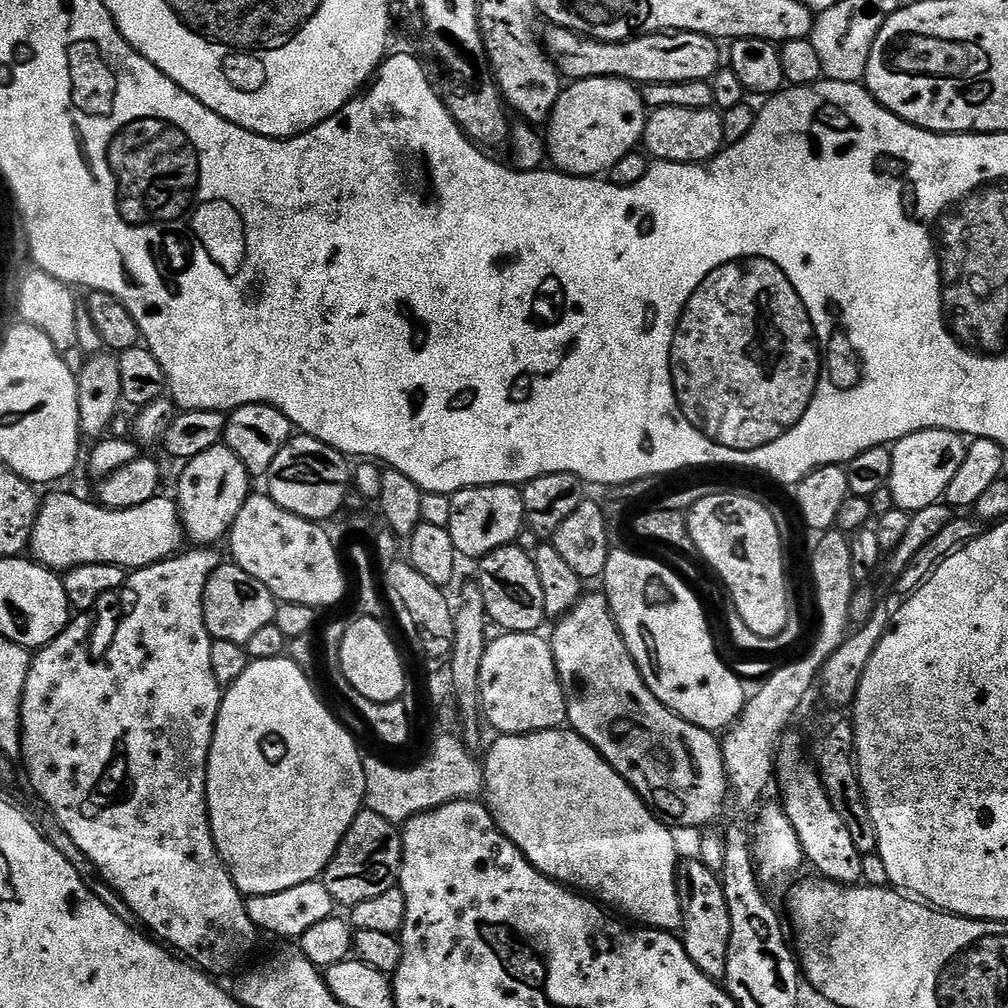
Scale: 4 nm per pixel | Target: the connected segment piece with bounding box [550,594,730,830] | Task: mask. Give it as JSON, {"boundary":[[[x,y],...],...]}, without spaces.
{"boundary":[[[591,594],[585,595],[565,614],[565,616],[560,617],[558,623],[553,628],[556,629],[553,630],[552,636],[550,635],[552,657],[556,663],[556,673],[560,675],[560,685],[564,688],[564,695],[568,698],[567,723],[571,725],[583,740],[589,740],[591,744],[604,755],[604,761],[606,761],[606,763],[608,763],[608,765],[611,766],[642,799],[644,799],[645,804],[647,804],[665,824],[676,830],[681,830],[680,828],[700,827],[700,829],[703,829],[705,826],[708,826],[703,826],[703,824],[708,824],[711,820],[718,819],[720,811],[724,808],[724,799],[727,798],[728,800],[730,796],[728,778],[726,770],[724,769],[721,741],[717,739],[713,733],[707,732],[705,728],[699,728],[690,722],[686,722],[680,716],[675,716],[665,704],[658,702],[658,698],[654,698],[654,694],[646,686],[646,682],[642,678],[642,674],[638,670],[638,666],[634,662],[634,658],[630,654],[626,642],[622,638],[618,626],[614,622],[608,600],[602,594],[596,594],[596,596],[591,596]]]}

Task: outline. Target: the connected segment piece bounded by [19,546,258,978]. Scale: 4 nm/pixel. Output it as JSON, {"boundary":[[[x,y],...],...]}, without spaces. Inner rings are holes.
{"boundary":[[[196,546],[191,550],[193,552],[185,551],[154,566],[135,569],[127,577],[126,587],[123,589],[124,617],[121,618],[120,625],[117,626],[116,633],[113,634],[101,660],[78,660],[76,654],[86,654],[86,658],[94,658],[90,651],[90,642],[76,642],[76,650],[72,650],[74,646],[68,644],[66,630],[58,638],[54,638],[54,642],[50,642],[33,655],[25,692],[21,698],[19,759],[24,762],[33,790],[40,795],[41,802],[56,815],[53,816],[55,823],[60,824],[62,830],[66,830],[66,834],[70,834],[71,840],[78,845],[78,850],[82,850],[82,854],[86,854],[86,858],[94,862],[94,866],[100,871],[100,877],[120,895],[122,902],[126,902],[130,910],[134,910],[137,921],[157,941],[163,942],[169,949],[187,958],[200,971],[213,978],[221,978],[220,976],[226,975],[227,972],[235,973],[241,967],[239,964],[247,958],[248,951],[256,944],[258,929],[248,917],[244,893],[238,890],[234,878],[228,873],[227,864],[216,849],[212,827],[208,821],[208,755],[212,749],[216,719],[220,716],[222,686],[214,678],[214,670],[210,670],[210,646],[213,639],[204,621],[204,587],[212,577],[212,571],[225,563],[226,556],[225,553],[223,556],[222,553],[216,552],[220,550],[212,546]]]}

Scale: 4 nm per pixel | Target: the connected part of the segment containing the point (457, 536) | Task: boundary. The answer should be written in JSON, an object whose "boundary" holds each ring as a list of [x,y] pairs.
{"boundary":[[[487,484],[477,488],[463,488],[451,493],[448,533],[461,557],[489,556],[494,550],[517,543],[520,531],[525,531],[522,491],[514,484]]]}

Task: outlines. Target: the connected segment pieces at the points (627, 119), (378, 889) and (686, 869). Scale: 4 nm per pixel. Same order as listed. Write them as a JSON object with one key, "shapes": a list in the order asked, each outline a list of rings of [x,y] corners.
{"shapes":[[[[586,78],[569,83],[546,125],[547,159],[550,164],[552,160],[553,169],[569,176],[599,177],[626,158],[628,152],[637,151],[649,115],[641,89],[629,80]]],[[[367,810],[357,811],[354,822],[346,830],[346,834],[340,837],[340,845],[338,850],[332,853],[332,861],[325,866],[322,873],[322,883],[326,886],[326,890],[330,890],[333,901],[337,905],[345,904],[345,906],[351,906],[358,902],[366,902],[366,898],[375,898],[378,894],[386,894],[386,890],[397,887],[400,882],[400,867],[402,866],[402,832],[397,825],[391,824],[386,818],[382,818],[382,814],[374,814]]],[[[699,858],[681,859],[676,865],[676,885],[682,910],[682,939],[686,954],[690,962],[702,970],[702,974],[717,982],[723,981],[726,954],[730,948],[731,918],[721,877]]]]}

